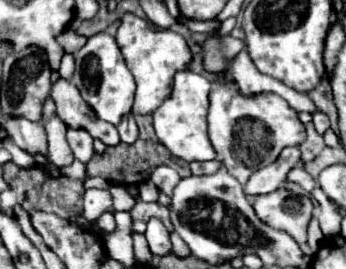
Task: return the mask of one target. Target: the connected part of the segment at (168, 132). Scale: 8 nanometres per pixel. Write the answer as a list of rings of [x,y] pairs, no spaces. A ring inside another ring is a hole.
[[[189,69],[177,71],[171,95],[161,103],[159,109],[153,111],[153,125],[157,139],[179,159],[193,163],[193,161],[211,161],[215,159],[213,145],[207,137],[207,109],[209,109],[209,93],[211,83]]]

